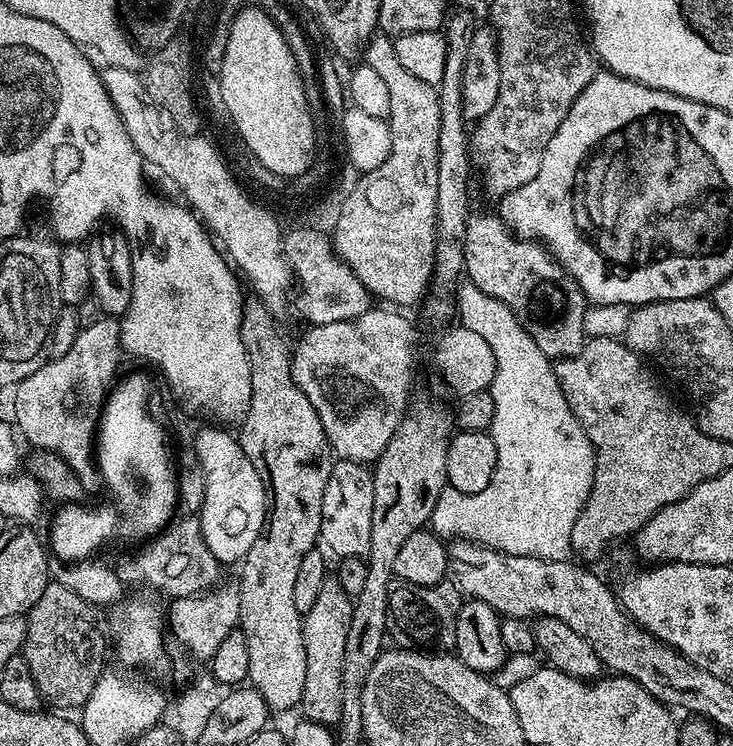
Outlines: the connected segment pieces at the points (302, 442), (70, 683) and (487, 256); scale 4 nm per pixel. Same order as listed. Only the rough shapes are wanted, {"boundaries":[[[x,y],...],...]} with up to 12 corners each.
{"boundaries":[[[244,301],[239,425],[268,519],[240,568],[247,683],[306,684],[294,577],[317,547],[328,439],[277,317]],[[49,582],[22,655],[53,709],[83,709],[93,605]],[[469,215],[464,271],[550,358],[582,350],[586,297],[543,244]]]}

